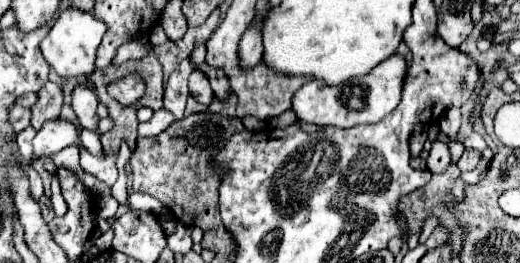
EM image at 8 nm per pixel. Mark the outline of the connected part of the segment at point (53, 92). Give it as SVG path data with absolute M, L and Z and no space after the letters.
M46 82L44 88L38 92L40 100L38 104L32 108L32 128L34 130L40 130L44 122L52 122L60 116L60 110L62 110L62 90L58 84L54 82Z

